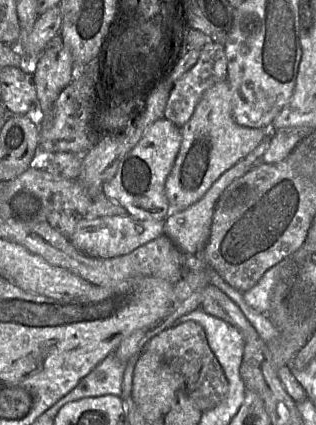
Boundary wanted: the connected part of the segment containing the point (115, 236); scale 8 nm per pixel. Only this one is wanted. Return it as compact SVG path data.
M130 215L78 217L69 241L82 253L101 259L114 258L131 253L136 248L164 234L164 220L138 220Z

